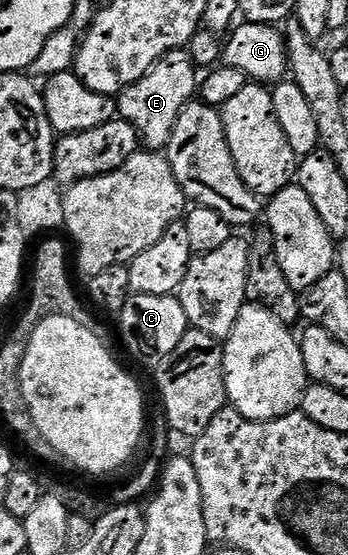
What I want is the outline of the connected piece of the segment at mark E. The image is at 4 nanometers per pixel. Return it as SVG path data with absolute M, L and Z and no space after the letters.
M188 49L172 50L145 73L143 80L131 84L116 95L117 114L120 121L130 122L136 128L140 141L144 145L146 142L150 151L161 152L168 147L183 108L187 108L198 94L199 67L193 63Z

